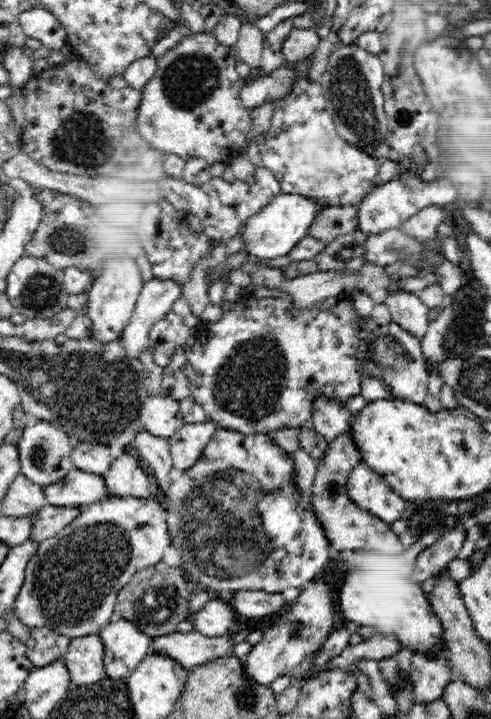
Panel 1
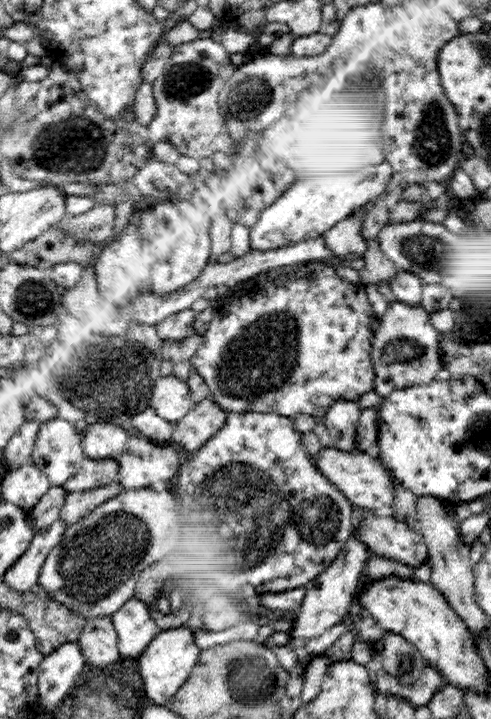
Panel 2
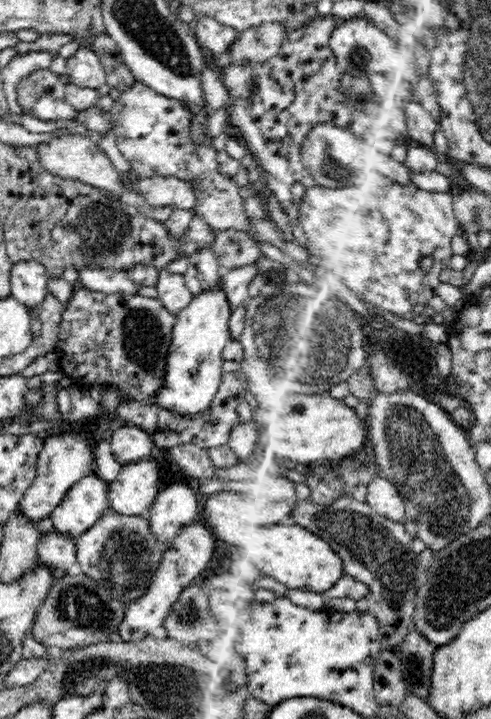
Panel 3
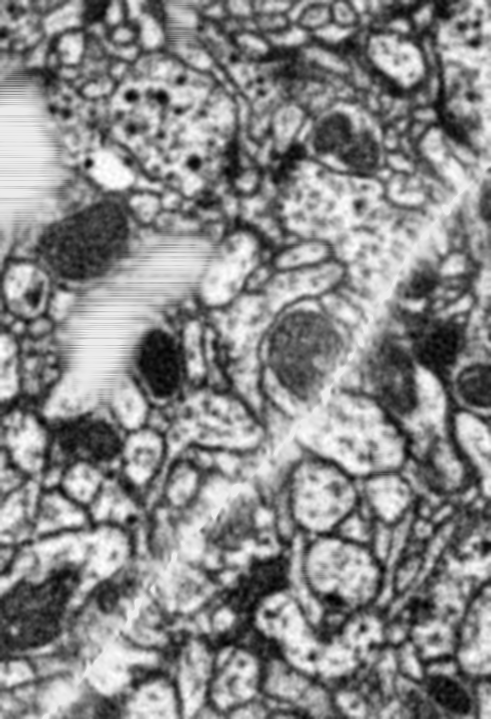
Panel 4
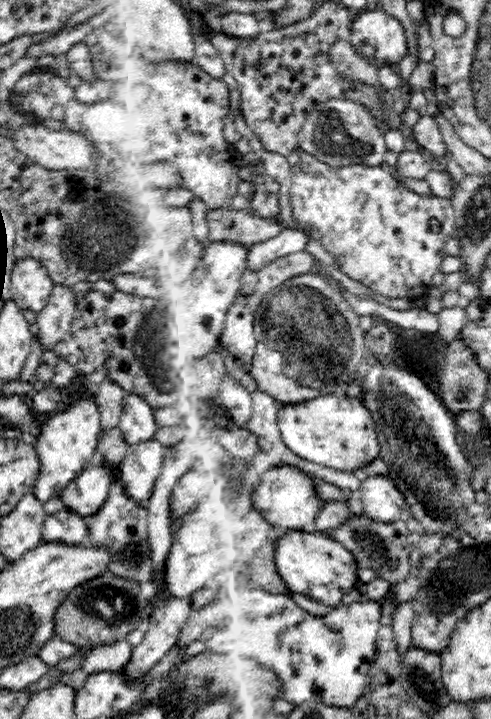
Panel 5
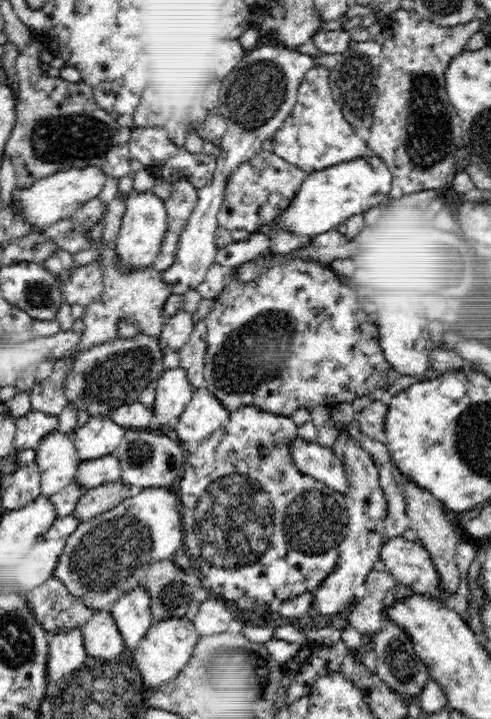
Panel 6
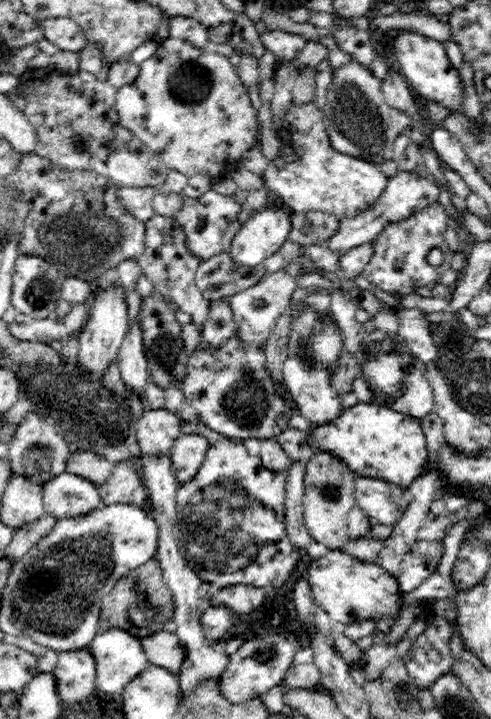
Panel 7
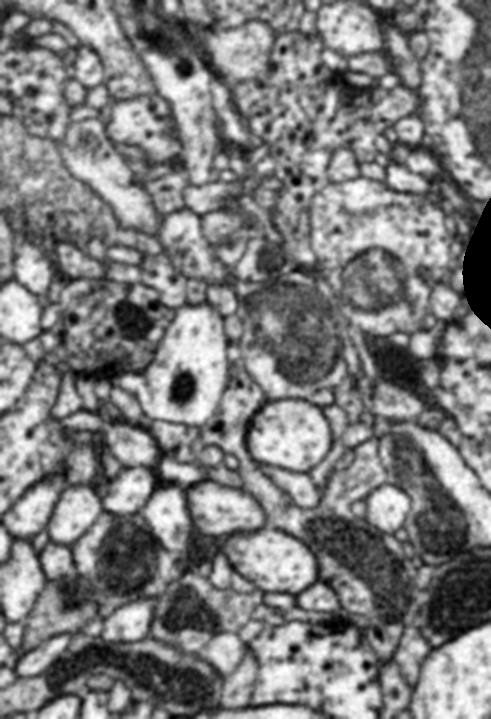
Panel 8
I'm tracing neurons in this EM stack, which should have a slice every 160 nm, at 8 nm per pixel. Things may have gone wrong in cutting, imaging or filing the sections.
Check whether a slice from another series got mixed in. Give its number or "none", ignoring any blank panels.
none

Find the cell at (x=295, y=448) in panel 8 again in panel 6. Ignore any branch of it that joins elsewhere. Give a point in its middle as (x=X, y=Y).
(x=455, y=434)

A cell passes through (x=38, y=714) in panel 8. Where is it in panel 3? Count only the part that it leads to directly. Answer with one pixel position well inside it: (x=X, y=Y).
(x=68, y=713)

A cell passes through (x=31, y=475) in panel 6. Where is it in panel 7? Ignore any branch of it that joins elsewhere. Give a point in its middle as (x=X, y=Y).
(x=23, y=503)

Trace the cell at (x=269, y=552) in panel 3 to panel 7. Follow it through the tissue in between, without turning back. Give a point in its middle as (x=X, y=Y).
(x=347, y=589)

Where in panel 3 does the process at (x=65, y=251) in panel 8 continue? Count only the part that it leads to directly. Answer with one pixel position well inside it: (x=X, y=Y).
(x=109, y=281)

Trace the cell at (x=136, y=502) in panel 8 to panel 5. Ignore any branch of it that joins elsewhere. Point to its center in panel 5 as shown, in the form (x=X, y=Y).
(x=139, y=470)

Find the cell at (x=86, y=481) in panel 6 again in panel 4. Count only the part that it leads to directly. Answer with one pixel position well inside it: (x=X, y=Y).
(x=56, y=512)

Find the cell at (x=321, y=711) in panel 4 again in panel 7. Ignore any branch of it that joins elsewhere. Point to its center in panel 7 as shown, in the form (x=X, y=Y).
(x=316, y=704)

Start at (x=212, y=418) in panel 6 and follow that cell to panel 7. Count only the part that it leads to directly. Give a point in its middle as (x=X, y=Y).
(x=189, y=452)

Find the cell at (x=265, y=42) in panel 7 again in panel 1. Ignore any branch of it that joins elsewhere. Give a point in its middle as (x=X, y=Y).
(x=300, y=44)

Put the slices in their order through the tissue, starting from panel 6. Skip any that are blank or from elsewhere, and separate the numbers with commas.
6, 2, 1, 7, 4, 5, 3, 8

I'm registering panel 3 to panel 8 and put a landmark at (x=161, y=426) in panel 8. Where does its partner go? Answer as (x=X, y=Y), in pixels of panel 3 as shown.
(x=159, y=434)

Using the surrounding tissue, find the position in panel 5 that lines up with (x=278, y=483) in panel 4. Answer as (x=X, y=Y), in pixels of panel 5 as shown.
(x=273, y=485)

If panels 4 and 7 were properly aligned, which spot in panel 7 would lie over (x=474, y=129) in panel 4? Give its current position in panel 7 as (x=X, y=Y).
(x=479, y=121)

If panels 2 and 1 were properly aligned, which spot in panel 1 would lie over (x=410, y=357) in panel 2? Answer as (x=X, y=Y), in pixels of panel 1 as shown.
(x=404, y=362)

